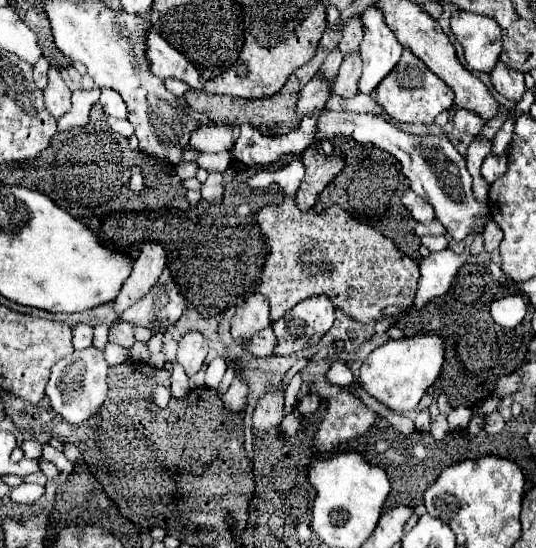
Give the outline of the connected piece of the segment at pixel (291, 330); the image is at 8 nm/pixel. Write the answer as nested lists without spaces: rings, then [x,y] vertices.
[[[312,295],[292,307],[284,317],[272,323],[278,337],[274,355],[290,355],[294,351],[316,345],[332,327],[334,309],[326,295]]]

